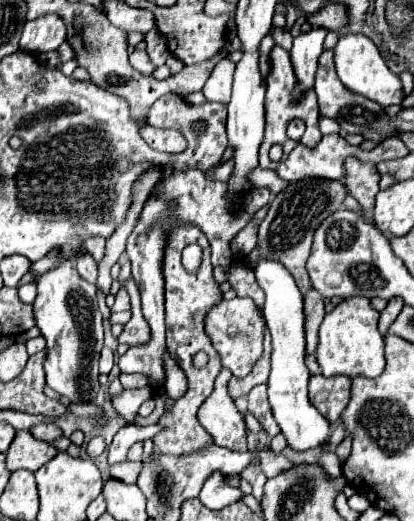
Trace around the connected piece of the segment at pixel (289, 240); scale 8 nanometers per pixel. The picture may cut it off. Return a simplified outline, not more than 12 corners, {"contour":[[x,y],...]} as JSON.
{"contour":[[289,183],[269,203],[253,255],[279,259],[305,293],[305,263],[325,217],[343,207],[345,185]]}

